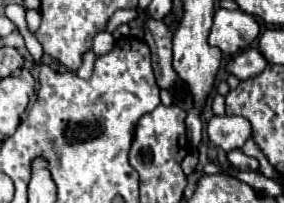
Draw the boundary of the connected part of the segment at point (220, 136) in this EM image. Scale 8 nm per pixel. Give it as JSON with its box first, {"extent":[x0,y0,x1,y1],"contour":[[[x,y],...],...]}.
{"extent":[208,116,252,152],"contour":[[[214,116],[208,122],[208,138],[212,144],[230,152],[242,148],[244,142],[252,136],[250,122],[240,116]]]}

